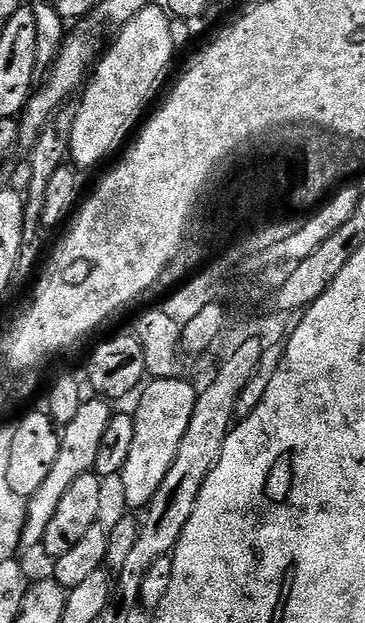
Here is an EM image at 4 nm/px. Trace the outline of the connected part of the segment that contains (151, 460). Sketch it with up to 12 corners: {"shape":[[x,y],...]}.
{"shape":[[150,379],[120,474],[130,509],[148,509],[191,426],[198,389]]}

